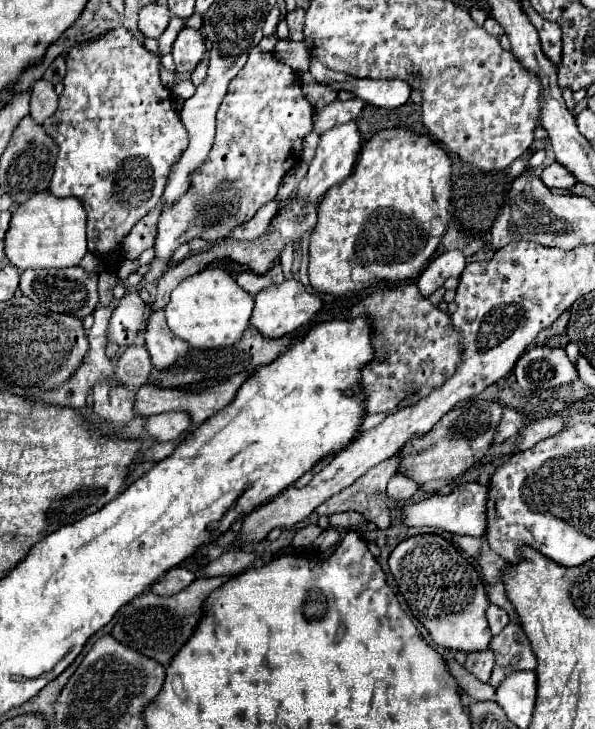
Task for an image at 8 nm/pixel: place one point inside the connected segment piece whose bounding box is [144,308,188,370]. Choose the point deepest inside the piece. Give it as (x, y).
(165, 348)

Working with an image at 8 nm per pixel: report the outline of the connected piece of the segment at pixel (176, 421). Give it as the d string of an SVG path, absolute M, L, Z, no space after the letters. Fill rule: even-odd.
M182 410L150 416L150 420L146 424L148 432L160 442L168 442L168 440L178 438L178 434L184 434L186 430L190 430L190 426L192 426L190 416Z

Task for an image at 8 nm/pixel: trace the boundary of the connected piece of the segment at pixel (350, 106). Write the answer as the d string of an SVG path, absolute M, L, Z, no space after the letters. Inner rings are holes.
M336 98L334 102L330 102L324 108L316 110L314 132L322 134L322 132L330 130L332 126L338 126L338 124L354 120L360 114L362 106L364 106L364 102L360 98L350 98L348 102L342 102L342 100Z

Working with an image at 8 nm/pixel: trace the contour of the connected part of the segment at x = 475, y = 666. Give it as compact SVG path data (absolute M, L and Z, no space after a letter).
M490 650L484 652L472 652L466 658L464 668L474 674L480 682L488 682L490 674L492 674L492 666L494 666L494 654Z

